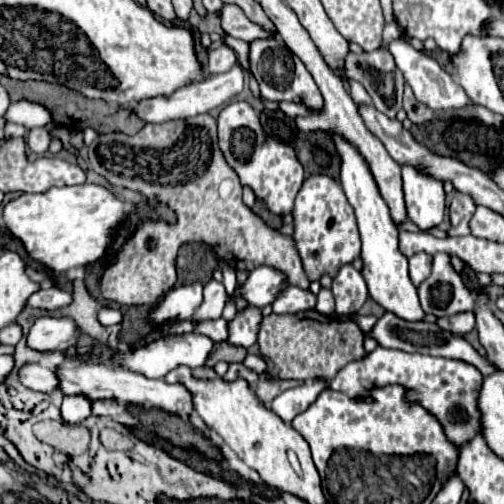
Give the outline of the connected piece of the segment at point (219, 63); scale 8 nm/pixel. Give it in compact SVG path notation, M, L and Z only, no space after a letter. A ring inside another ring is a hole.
M220 46L208 54L208 74L228 72L236 64L236 54L228 46Z

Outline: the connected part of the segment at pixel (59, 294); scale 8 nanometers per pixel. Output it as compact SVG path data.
M52 286L48 290L36 290L36 294L32 294L32 298L28 298L28 306L32 308L40 308L40 310L56 310L56 308L62 308L66 304L70 304L72 298L68 292Z

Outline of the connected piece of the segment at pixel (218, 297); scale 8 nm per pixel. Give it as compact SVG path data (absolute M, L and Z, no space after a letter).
M210 280L204 286L204 302L194 312L192 322L204 322L204 320L216 320L216 318L220 318L222 310L224 310L224 304L226 304L224 284L216 282L216 280Z

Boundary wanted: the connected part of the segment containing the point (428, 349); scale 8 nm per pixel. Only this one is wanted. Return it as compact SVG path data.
M384 312L384 316L380 316L376 320L376 324L372 326L372 330L364 332L364 336L374 338L380 346L384 348L396 348L396 350L404 350L404 352L420 352L420 354L430 354L430 356L446 356L446 358L456 358L456 360L464 360L472 366L476 366L484 376L496 372L496 368L484 358L480 356L464 338L454 336L448 330L442 330L436 320L422 320L422 322L408 322L398 318L392 312Z

